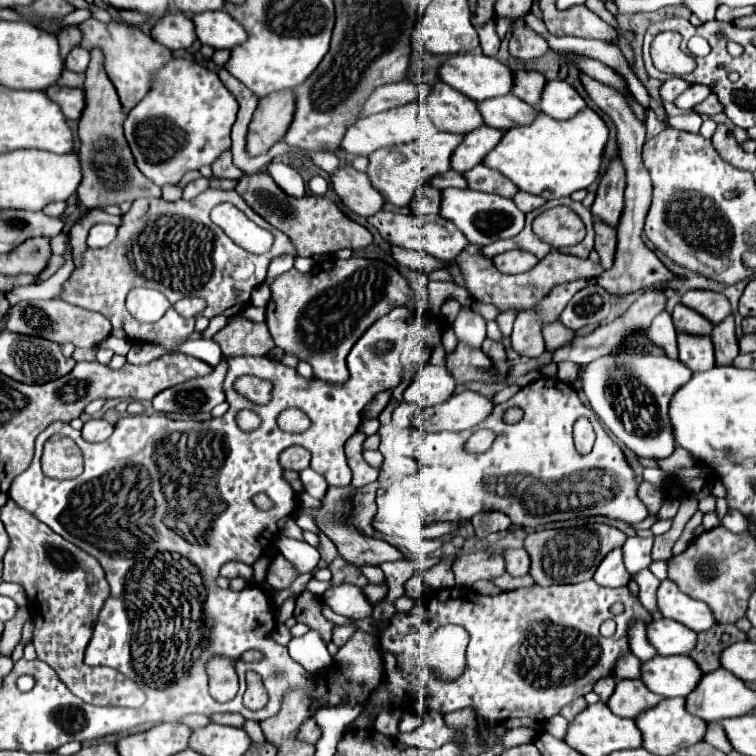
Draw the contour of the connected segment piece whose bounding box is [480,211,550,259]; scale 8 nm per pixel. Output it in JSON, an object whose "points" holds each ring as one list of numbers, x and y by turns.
{"points":[[530,211,526,215,526,225,524,229,514,237,514,239,504,239,504,241,498,241,498,243,490,243,486,247,480,247,480,253,486,255,486,257,496,257,498,253,504,253,504,251,510,251,510,249,526,249,530,253,534,253,538,259,544,259,548,253,550,253,550,245,548,243,542,243,534,233,532,233,532,219,536,217,536,211]]}

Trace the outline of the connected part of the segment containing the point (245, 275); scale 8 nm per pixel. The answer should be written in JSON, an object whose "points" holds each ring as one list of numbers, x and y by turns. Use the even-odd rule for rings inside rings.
{"points":[[206,189,192,201,178,199,168,203,164,199,136,199,132,207,122,215,116,239,102,249,86,249,82,253,82,265,72,271,64,281,60,299,76,307,102,313,118,329,124,329,134,341,158,343,164,347,176,347,194,331,194,317,184,319,172,309,156,323,140,323,126,311,126,293,134,287,152,287,166,295,174,305,184,297,202,297,208,301,204,317,212,319,216,315,232,317,238,315,250,303,250,291,264,283,270,261,276,255,294,253,290,239,256,215,236,191],[220,203,232,203,244,211,250,221,268,229,274,235,272,249,260,255,248,253,238,247,216,223,210,219,212,207],[234,287,240,289,240,295,234,295]]}

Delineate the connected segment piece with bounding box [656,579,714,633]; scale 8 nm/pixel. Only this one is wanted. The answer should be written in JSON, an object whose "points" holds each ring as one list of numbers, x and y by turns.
{"points":[[664,579,656,591,656,603,658,611,674,619,692,631,708,631,714,625,714,615,710,615,710,609,706,603,690,599,686,593,682,593,674,581]]}

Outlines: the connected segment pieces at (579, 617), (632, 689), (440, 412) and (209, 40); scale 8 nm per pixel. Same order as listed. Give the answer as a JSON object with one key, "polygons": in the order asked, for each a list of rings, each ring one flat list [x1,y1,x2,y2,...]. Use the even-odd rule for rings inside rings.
{"polygons":[[[584,581,578,585,552,585,552,587,524,587,516,591,504,591,500,595,478,595,474,589,466,587,450,587,434,591,428,601,420,599,412,611,396,613,384,623,382,635,378,635,382,661,384,661,384,683,390,691,390,707,398,711,416,711,418,707,428,707,446,715,450,711,458,711,464,707,472,707,480,719,478,741,484,747,486,737,490,735,492,725,502,723,512,717,530,717,538,723,554,717,566,703,572,703,576,697,582,697,592,691,594,683,600,677,612,673,614,661,630,651,628,649,628,623,632,619,644,619,650,623,650,613,630,595,628,587,608,589,600,587,594,581],[614,603,622,603,624,611,614,615,610,607],[606,619,616,621,616,633,612,637,600,635,600,625],[454,623,468,631,468,669,454,683,440,683,436,675,424,665,424,649,422,641,428,641,430,633,434,633,440,625]],[[622,679,616,683,616,689,606,705,614,715,634,719,640,711,654,707,660,699,662,697,648,691,640,679]],[[462,391,434,407,424,407,414,415,412,425,420,431,464,431,476,427,490,411,492,401,474,391]],[[224,9,204,11,192,17,194,31,200,43,210,45,212,49,232,49,246,41,244,27,232,19]]]}

